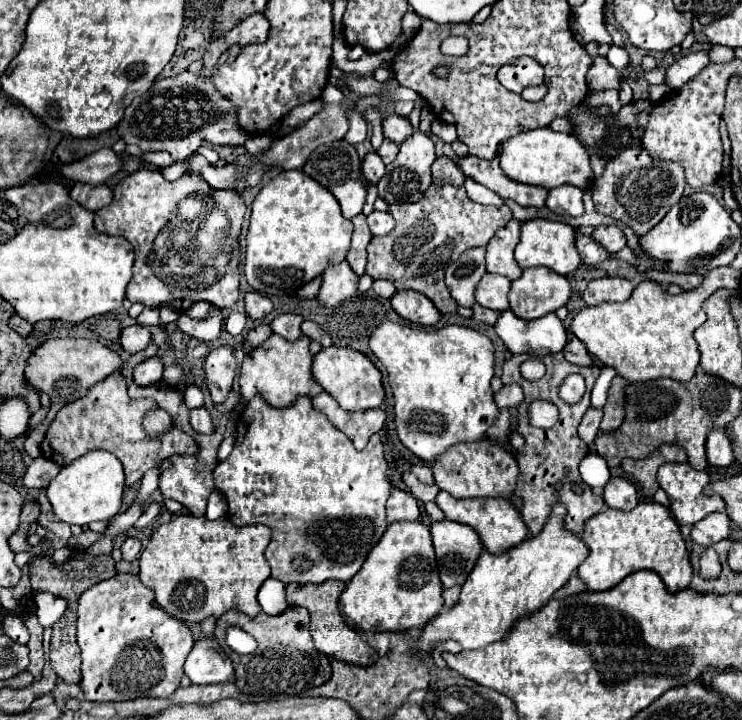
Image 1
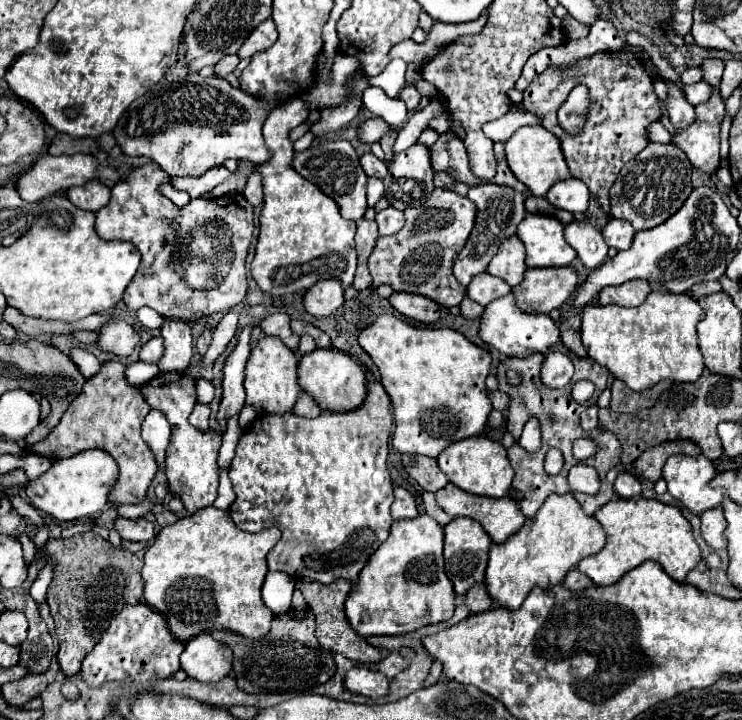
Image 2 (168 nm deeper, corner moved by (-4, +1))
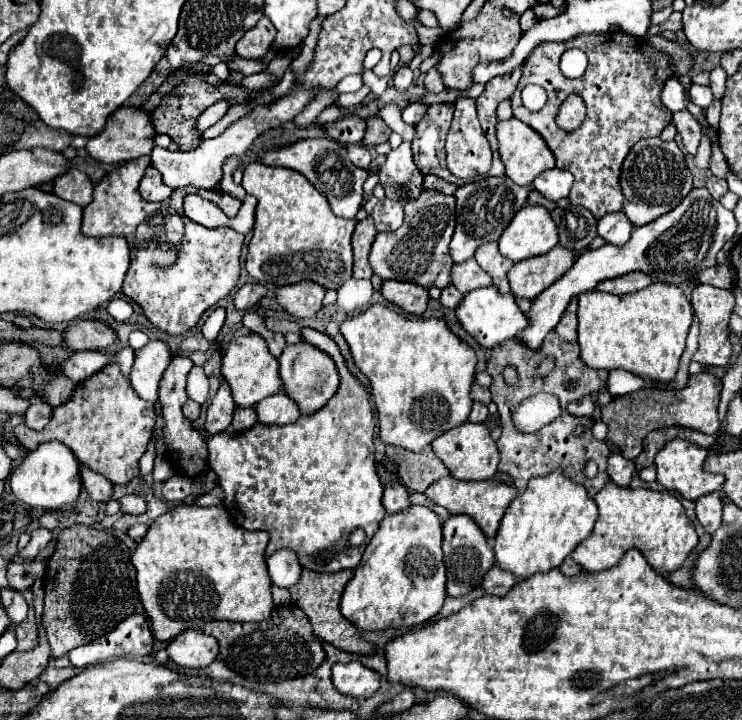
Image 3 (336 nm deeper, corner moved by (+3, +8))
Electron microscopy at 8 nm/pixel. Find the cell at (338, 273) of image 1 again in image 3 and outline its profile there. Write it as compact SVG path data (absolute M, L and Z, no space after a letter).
M296 283L278 289L278 303L294 317L314 317L322 307L326 289L318 283Z

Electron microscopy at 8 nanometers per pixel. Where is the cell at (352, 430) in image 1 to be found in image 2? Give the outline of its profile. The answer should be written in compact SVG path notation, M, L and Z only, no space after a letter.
M301 394L295 402L293 414L303 416L303 418L315 418L321 414L321 410L319 410L319 406L315 406L315 400L309 394Z

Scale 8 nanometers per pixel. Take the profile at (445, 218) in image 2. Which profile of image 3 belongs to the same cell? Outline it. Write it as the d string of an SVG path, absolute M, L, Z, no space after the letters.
M424 189L418 199L404 205L404 223L392 233L378 233L370 249L370 265L382 279L410 281L424 289L450 285L452 257L448 255L448 245L456 227L456 197L444 195L440 191Z

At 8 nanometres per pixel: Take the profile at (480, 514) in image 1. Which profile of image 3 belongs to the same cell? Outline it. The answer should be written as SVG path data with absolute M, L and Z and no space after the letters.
M444 477L444 479L438 479L434 481L426 491L426 497L430 497L434 503L442 505L444 509L448 509L452 515L456 513L466 513L470 515L478 527L484 531L484 535L488 539L494 539L496 535L496 529L508 509L508 505L512 503L512 499L518 495L518 491L506 483L498 483L494 479L490 481L458 481L454 477Z

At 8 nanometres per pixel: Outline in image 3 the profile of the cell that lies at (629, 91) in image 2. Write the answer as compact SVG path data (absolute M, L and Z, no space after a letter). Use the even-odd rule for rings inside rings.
M620 31L580 35L578 39L566 43L544 43L526 57L522 79L512 95L512 109L516 119L524 121L544 137L548 147L554 151L556 167L566 169L576 177L570 191L570 201L586 207L596 219L600 219L602 215L620 211L622 207L624 197L618 179L622 161L632 145L646 137L658 137L670 123L672 113L660 103L660 89L672 75L674 71L670 67L670 59L652 49L646 39ZM572 47L578 47L588 55L586 73L578 79L568 79L560 71L560 55ZM530 83L544 87L548 93L546 105L536 113L528 111L520 99L522 89ZM570 93L582 95L588 113L586 121L576 131L566 133L556 127L554 117L560 103Z

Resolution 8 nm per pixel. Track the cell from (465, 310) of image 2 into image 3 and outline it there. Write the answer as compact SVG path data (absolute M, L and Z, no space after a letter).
M452 285L448 289L442 289L442 297L440 297L440 303L448 309L456 309L456 303L460 303L462 299L462 293L458 289L454 289Z

